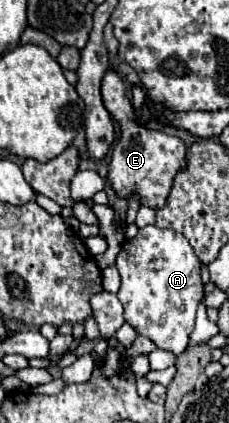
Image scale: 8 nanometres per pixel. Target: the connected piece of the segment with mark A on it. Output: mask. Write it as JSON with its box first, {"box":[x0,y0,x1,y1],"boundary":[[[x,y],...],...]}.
{"box":[115,226,203,354],"boundary":[[[157,226],[139,228],[135,238],[121,244],[115,266],[121,274],[117,298],[125,308],[125,322],[141,336],[153,340],[157,348],[175,354],[185,352],[195,326],[195,310],[203,298],[201,262],[187,238],[175,230]]]}

